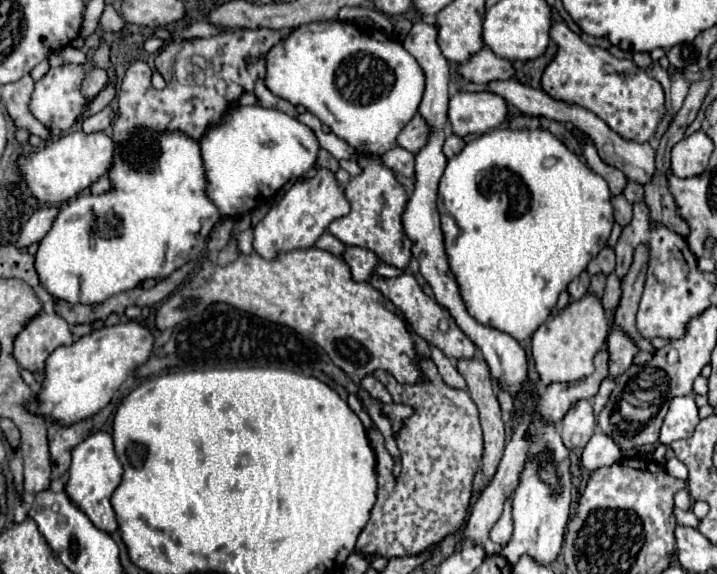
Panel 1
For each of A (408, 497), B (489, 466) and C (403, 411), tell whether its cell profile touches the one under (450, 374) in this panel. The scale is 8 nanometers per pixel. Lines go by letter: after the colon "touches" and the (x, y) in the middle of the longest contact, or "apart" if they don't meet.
A: touches (447, 384)
B: touches (463, 378)
C: apart

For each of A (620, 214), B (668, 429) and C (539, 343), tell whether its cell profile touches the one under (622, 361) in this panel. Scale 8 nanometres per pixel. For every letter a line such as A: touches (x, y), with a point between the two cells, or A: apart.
A: apart
B: apart
C: touches (607, 336)

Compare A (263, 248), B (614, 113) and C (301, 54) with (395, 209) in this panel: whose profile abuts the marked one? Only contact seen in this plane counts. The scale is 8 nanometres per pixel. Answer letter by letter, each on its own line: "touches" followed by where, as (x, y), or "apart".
A: touches (344, 215)
B: apart
C: touches (370, 154)

